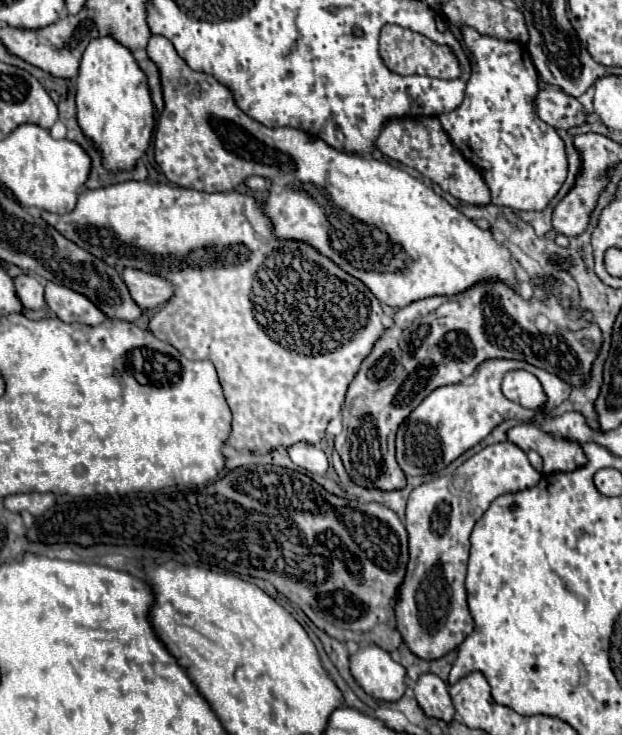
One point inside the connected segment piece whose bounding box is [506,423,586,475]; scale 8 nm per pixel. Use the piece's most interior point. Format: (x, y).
(556, 452)

